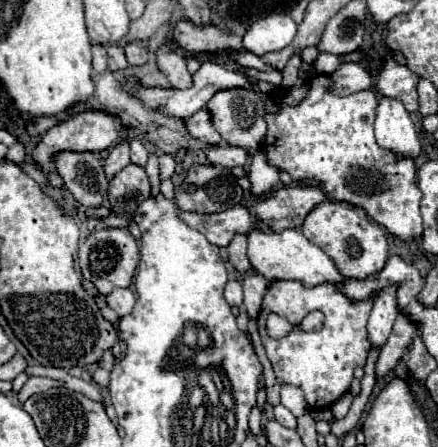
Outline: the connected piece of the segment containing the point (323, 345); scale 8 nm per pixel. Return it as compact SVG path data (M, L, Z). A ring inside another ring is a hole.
M276 280L268 286L258 316L258 332L262 344L266 344L266 354L274 366L278 382L298 384L304 392L310 412L322 410L342 398L350 390L350 382L354 380L354 368L366 364L366 356L370 350L366 324L372 306L374 302L370 298L360 302L352 300L342 292L342 288L338 288L338 284L330 282L308 288L298 280ZM314 310L324 312L324 326L316 332L304 332L300 328L300 322L306 314ZM272 312L278 316L286 316L286 320L292 324L288 336L278 340L266 336L266 316Z

